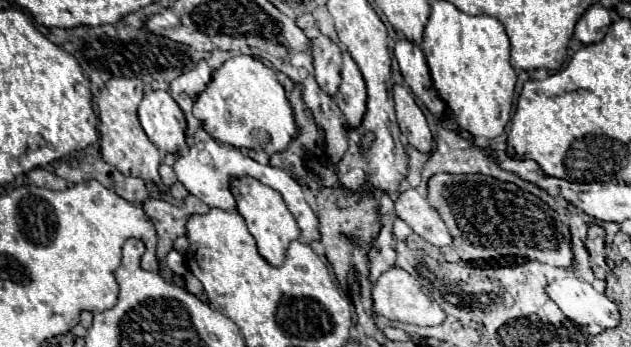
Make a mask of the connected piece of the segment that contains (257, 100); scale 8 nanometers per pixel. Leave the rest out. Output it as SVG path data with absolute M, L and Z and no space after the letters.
M249 55L231 57L215 71L207 89L197 97L193 115L215 139L237 149L279 153L297 135L293 109L275 71Z

